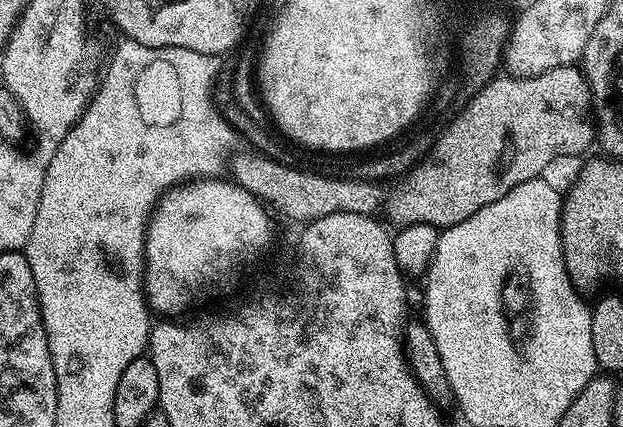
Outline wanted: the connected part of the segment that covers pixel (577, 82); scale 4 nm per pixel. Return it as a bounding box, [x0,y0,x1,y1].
[388,65,595,231]

